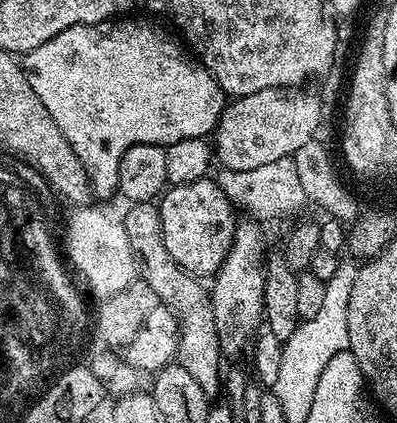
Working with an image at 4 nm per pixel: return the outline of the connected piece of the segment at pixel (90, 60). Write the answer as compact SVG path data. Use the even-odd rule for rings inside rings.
M111 18L102 20L99 24L68 26L68 30L60 30L60 34L56 34L56 38L48 38L48 42L36 46L36 50L25 53L24 56L26 77L28 82L32 82L32 90L36 90L36 98L40 98L40 102L44 102L44 110L48 110L48 114L52 114L52 122L56 122L56 126L60 126L64 138L68 138L68 142L72 146L72 150L76 150L76 158L80 158L80 162L90 179L91 193L95 197L99 196L102 200L106 200L110 195L115 195L118 192L120 158L124 156L124 150L137 144L165 146L172 142L180 142L184 138L209 137L218 127L218 119L221 118L222 110L228 103L221 86L215 82L214 75L197 59L192 58L191 53L177 39L174 41L164 29L157 28L156 25L149 24L146 20L134 19L138 18Z

